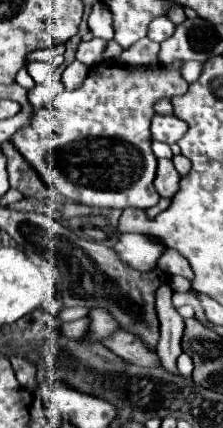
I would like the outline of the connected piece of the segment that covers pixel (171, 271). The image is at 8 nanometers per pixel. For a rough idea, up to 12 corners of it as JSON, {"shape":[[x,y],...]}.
{"shape":[[166,249],[156,261],[164,275],[182,275],[194,279],[186,257]]}

